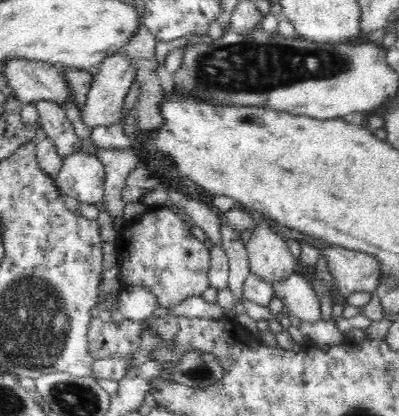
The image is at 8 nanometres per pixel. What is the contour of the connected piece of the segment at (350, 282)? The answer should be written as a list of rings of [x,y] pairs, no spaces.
[[[337,245],[320,248],[319,255],[327,258],[327,268],[337,282],[341,303],[333,306],[331,318],[340,318],[345,309],[345,303],[351,293],[368,291],[373,293],[381,279],[381,266],[377,258],[368,253],[345,249]]]

